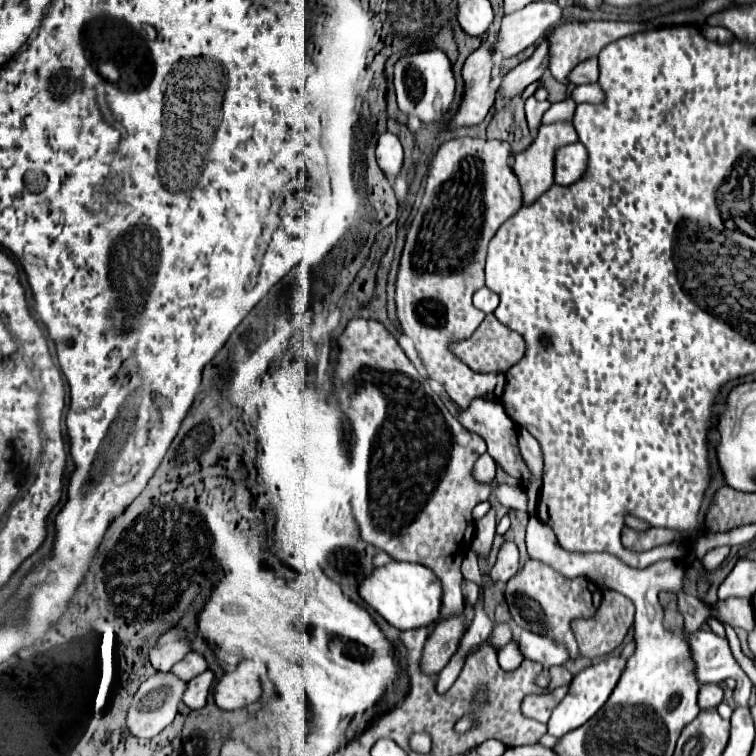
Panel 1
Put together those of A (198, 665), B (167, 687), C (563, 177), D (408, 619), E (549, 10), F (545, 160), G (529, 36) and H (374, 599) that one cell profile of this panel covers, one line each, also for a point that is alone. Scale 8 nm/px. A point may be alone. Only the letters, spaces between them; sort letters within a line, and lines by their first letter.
A
B
C
D H
E G
F

